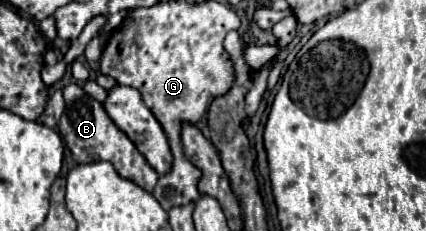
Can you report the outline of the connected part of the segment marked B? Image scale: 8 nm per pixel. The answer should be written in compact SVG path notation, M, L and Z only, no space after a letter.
M68 85L62 89L64 91L64 101L66 109L64 115L60 117L58 129L62 139L66 141L68 149L72 151L72 157L76 163L90 163L90 161L110 161L116 167L116 173L124 179L132 179L138 187L144 187L144 191L152 193L158 173L150 167L150 163L144 159L144 155L134 147L134 143L126 137L124 131L120 131L114 121L106 115L102 103L92 99L90 95L84 93L80 85Z

